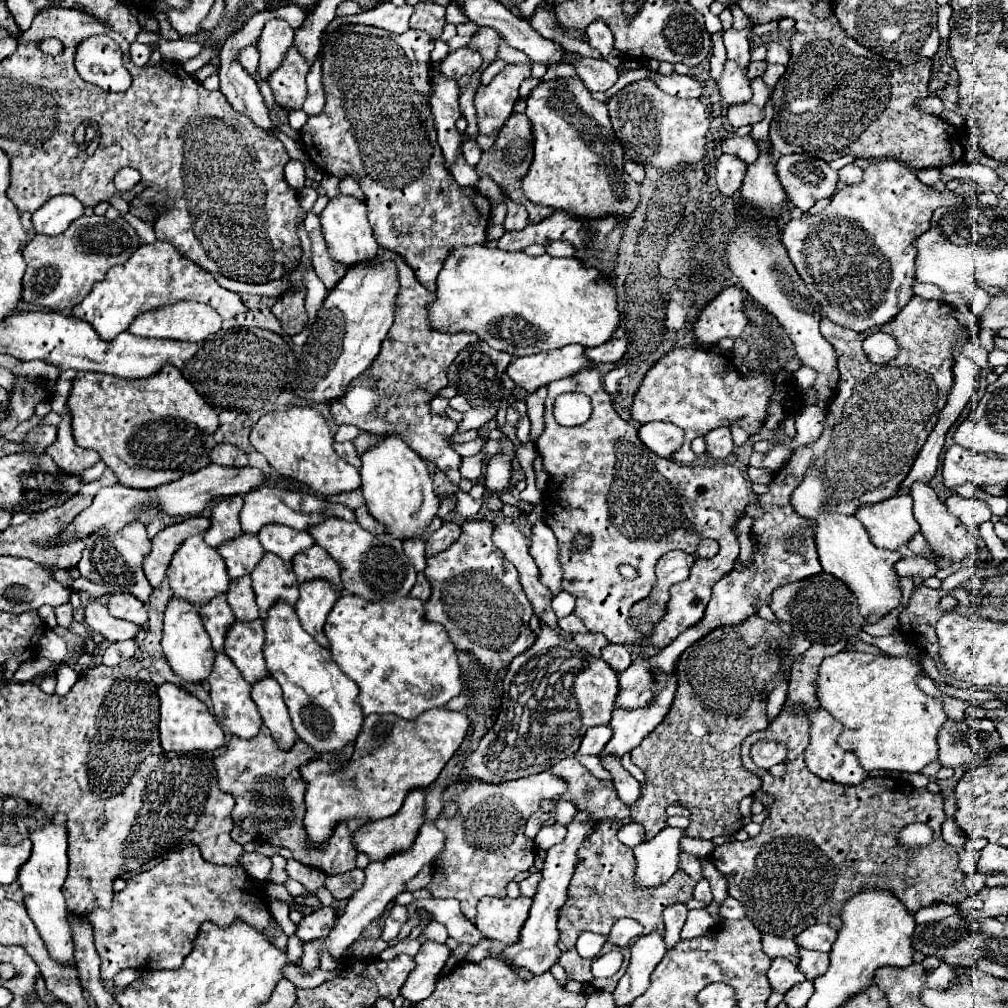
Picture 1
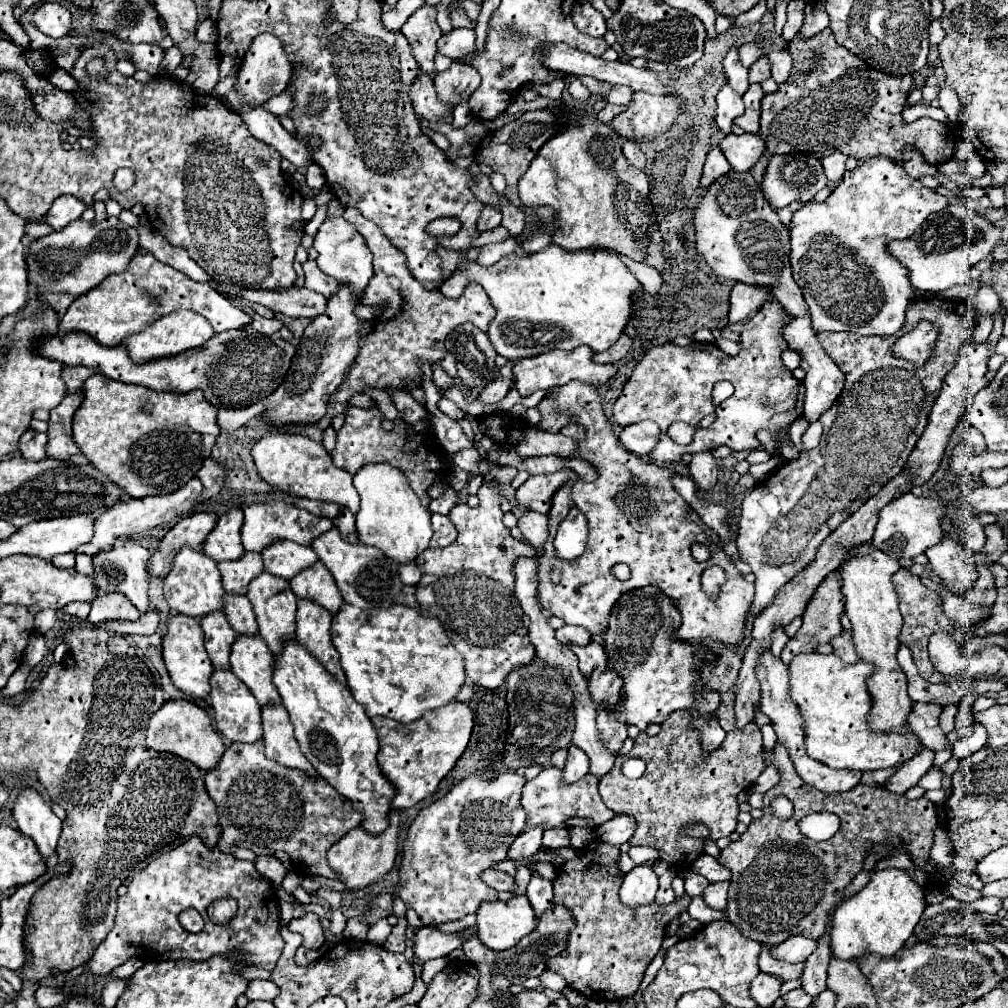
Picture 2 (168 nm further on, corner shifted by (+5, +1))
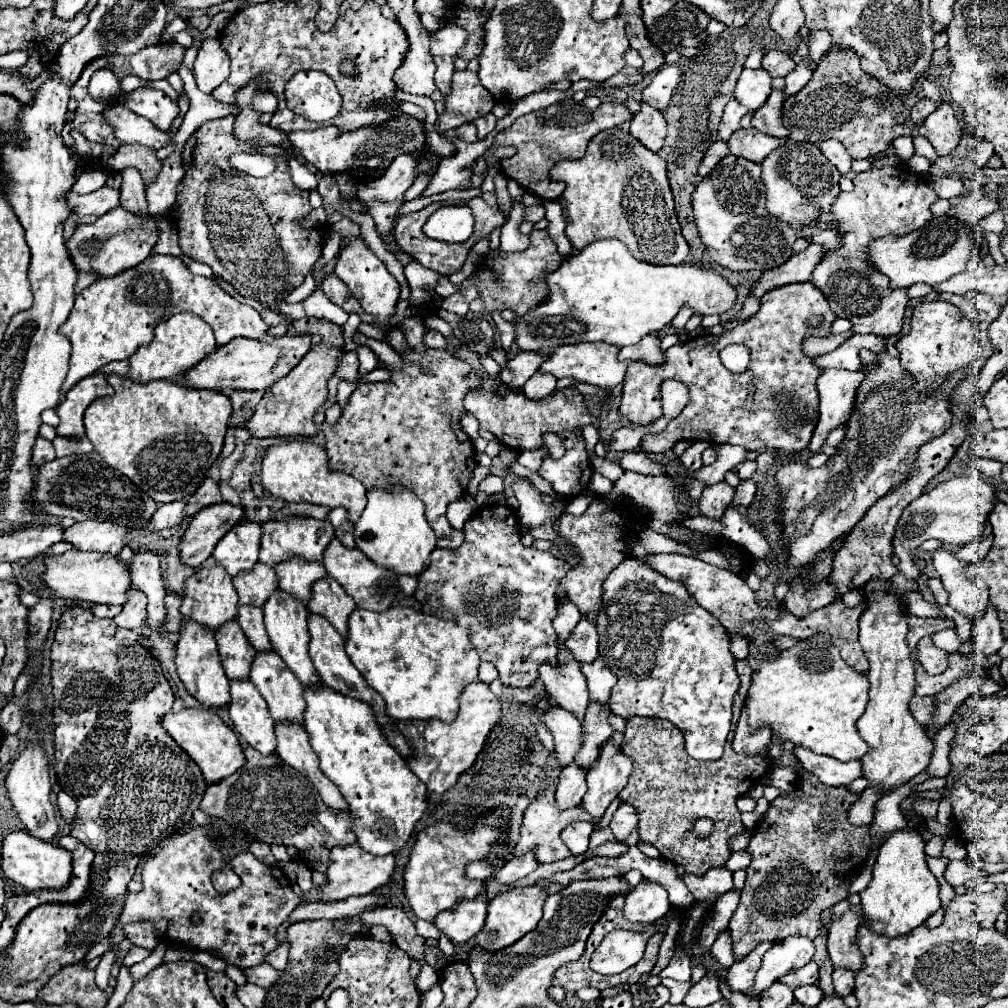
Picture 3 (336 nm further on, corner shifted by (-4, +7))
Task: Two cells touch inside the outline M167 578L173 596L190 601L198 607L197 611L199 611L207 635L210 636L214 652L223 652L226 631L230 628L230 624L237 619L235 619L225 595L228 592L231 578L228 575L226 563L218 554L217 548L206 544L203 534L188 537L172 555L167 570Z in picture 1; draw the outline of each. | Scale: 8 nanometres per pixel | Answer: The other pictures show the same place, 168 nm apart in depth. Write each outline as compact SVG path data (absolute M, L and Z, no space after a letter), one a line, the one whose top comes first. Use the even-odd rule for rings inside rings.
M203 534L188 537L180 544L178 550L172 555L167 570L170 588L173 596L179 597L199 607L200 604L207 603L219 593L228 592L230 576L226 568L226 563L218 554L217 548L206 544Z
M219 593L207 603L200 604L197 611L207 635L210 636L214 652L223 652L226 631L230 628L230 624L237 620L227 602L227 596Z

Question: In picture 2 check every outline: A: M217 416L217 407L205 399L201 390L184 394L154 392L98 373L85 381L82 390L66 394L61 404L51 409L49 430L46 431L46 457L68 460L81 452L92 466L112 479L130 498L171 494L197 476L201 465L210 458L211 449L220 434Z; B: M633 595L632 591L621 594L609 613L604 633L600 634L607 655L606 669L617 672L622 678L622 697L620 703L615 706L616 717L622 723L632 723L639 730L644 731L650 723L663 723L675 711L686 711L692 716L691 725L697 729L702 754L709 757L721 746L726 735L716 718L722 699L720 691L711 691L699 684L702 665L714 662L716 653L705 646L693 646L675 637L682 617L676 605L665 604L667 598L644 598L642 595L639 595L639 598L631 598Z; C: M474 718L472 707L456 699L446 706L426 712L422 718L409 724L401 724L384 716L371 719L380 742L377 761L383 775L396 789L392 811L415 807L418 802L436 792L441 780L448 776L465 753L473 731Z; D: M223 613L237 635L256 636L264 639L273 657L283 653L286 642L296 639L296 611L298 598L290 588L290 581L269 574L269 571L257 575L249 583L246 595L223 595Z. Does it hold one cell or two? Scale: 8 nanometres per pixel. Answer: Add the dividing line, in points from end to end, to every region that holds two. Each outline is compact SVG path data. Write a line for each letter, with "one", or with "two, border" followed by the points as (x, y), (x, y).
A: two, border (82, 390), (83, 399), (74, 412), (71, 421), (72, 438), (80, 451)
B: one
C: one
D: two, border (246, 594), (256, 619), (258, 634)

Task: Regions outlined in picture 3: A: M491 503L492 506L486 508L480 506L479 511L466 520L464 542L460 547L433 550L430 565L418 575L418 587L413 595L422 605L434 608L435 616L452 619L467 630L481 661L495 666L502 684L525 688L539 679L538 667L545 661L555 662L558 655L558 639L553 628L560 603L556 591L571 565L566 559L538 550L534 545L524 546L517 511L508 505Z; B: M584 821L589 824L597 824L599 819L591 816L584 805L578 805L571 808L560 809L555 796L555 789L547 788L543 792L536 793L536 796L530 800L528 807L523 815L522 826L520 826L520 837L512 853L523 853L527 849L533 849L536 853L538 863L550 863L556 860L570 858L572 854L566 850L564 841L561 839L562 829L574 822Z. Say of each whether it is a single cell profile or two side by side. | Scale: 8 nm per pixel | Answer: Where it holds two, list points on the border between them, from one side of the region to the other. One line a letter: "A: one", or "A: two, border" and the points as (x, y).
A: one
B: one

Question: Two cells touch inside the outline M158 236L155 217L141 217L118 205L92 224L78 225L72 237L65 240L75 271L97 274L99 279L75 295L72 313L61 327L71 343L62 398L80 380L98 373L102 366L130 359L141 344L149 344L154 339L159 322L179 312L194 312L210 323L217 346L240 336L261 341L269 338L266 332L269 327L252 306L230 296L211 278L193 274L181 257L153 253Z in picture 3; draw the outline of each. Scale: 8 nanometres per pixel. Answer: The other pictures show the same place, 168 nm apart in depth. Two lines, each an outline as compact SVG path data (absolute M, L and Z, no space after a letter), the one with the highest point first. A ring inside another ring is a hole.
M118 205L92 222L76 227L71 238L65 240L67 255L75 266L75 271L97 274L99 279L112 278L142 263L158 242L158 227L155 217L141 217L128 212Z
M151 252L138 266L112 278L97 279L75 295L72 313L61 327L61 332L71 343L69 370L61 397L65 397L80 380L98 373L102 366L130 359L141 344L149 344L154 339L155 326L159 322L184 311L194 312L210 323L217 346L240 336L261 341L269 338L266 332L269 327L252 306L230 296L211 278L193 274L181 257Z

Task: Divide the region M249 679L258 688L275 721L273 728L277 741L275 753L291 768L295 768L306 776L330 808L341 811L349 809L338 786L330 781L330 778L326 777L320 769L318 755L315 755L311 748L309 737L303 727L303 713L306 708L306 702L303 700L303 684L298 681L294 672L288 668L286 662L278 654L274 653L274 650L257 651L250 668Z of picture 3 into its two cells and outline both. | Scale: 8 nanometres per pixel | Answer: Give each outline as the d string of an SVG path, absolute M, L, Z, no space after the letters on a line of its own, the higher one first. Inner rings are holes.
M274 650L256 652L250 668L249 679L266 701L267 708L275 723L298 722L303 724L303 713L306 708L306 702L303 700L303 684L298 681L286 662L274 653Z
M298 722L275 723L275 753L283 762L295 768L314 784L321 798L330 808L345 811L349 809L340 789L319 767L318 755L311 748L309 737L303 724Z

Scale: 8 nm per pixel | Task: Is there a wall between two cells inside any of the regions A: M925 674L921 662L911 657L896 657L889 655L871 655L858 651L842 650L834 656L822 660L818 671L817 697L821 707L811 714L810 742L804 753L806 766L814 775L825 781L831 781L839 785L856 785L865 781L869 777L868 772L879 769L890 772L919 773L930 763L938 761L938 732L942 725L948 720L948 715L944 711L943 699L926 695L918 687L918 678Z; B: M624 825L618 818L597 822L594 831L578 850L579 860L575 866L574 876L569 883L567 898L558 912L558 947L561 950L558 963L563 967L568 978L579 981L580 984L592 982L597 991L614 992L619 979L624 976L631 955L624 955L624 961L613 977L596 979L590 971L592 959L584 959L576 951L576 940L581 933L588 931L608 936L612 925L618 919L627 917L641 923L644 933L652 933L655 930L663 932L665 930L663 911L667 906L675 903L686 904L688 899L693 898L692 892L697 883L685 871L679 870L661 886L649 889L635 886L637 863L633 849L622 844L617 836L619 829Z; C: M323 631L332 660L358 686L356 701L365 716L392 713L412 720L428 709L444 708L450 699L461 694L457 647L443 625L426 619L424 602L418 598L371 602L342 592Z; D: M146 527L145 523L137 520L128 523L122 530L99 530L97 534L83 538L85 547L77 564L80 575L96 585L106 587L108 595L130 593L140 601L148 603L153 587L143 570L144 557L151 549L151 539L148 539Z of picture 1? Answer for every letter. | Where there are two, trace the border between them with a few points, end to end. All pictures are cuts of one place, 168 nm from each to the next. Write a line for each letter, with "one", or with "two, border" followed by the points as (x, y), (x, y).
A: two, border (821, 707), (842, 725), (837, 744), (850, 750), (867, 772)
B: one
C: one
D: one

